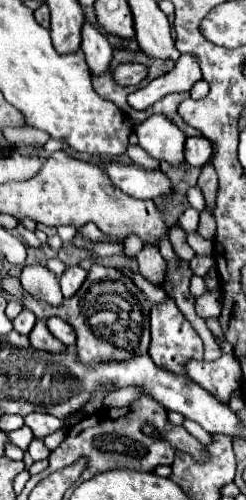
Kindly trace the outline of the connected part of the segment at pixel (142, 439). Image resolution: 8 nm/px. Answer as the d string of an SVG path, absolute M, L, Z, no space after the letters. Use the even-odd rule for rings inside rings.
M139 397L137 401L125 405L125 407L109 407L107 415L103 411L85 415L77 425L69 427L65 441L51 451L49 455L49 467L41 471L41 477L47 477L49 473L71 465L77 461L81 455L89 459L87 465L87 477L111 471L111 469L131 469L131 471L153 471L157 465L171 465L175 449L181 449L195 457L195 461L207 461L207 451L199 443L197 437L193 437L185 427L177 427L167 419L167 409L159 405L153 397ZM151 423L155 425L161 433L165 433L165 443L157 441L149 435L143 433L143 427Z

